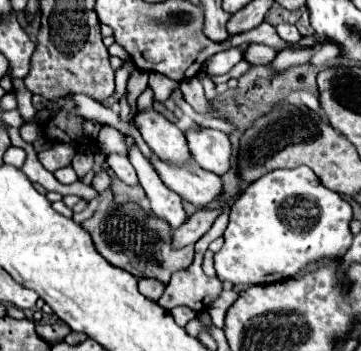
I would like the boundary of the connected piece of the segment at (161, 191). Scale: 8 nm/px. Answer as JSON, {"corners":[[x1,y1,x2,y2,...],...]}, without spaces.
{"corners":[[135,143,129,149,129,161,137,169,139,183,147,193,147,199,151,203,153,213,161,221,169,223,171,229,177,229,187,219,181,197,177,197,177,193,173,193,165,187,165,183,157,177,157,171,151,169,153,165,147,161,147,157,143,157,143,153,139,151,139,147]]}

